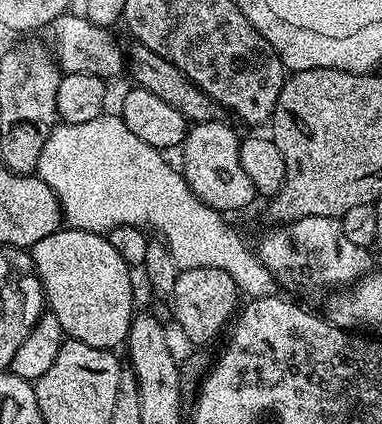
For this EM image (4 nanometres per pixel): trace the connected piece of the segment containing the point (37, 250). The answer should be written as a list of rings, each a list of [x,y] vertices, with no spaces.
[[[65,227],[41,237],[39,242],[30,246],[29,254],[34,272],[41,281],[46,304],[50,312],[59,319],[64,334],[70,340],[82,341],[88,346],[110,351],[128,340],[130,323],[135,315],[132,270],[104,234]]]

